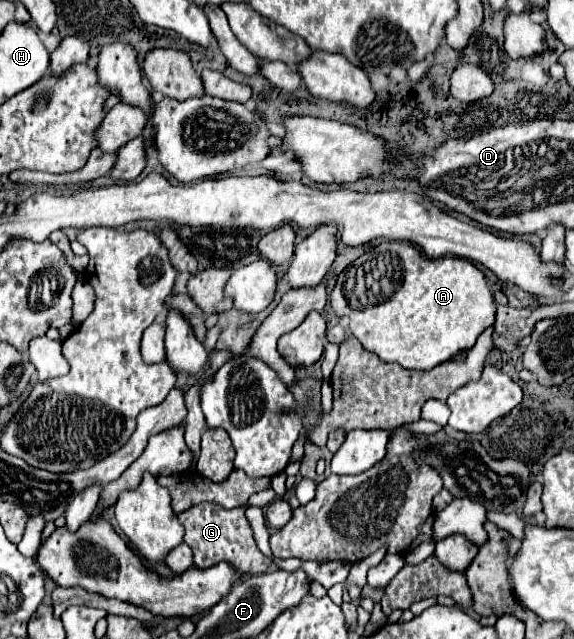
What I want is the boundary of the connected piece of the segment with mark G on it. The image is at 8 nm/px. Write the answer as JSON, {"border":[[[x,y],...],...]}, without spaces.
{"border":[[[200,503],[192,507],[190,511],[184,511],[178,515],[180,523],[186,527],[184,541],[194,551],[196,567],[204,569],[220,561],[226,561],[244,575],[258,575],[258,573],[264,573],[272,565],[272,561],[264,553],[260,553],[260,549],[256,547],[256,541],[252,537],[252,529],[244,517],[244,511],[246,507],[224,509],[218,503]]]}

